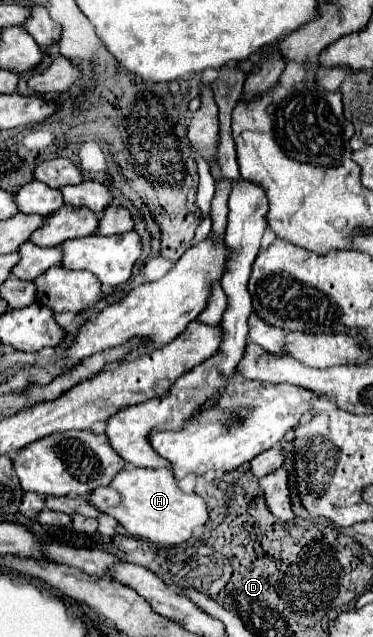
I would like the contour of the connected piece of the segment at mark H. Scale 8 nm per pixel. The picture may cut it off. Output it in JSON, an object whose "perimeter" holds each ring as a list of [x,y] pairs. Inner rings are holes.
{"perimeter":[[[129,467],[121,471],[109,487],[95,489],[87,501],[115,517],[129,535],[161,545],[181,545],[193,537],[195,527],[203,527],[209,521],[205,499],[197,493],[183,493],[171,469]]]}

